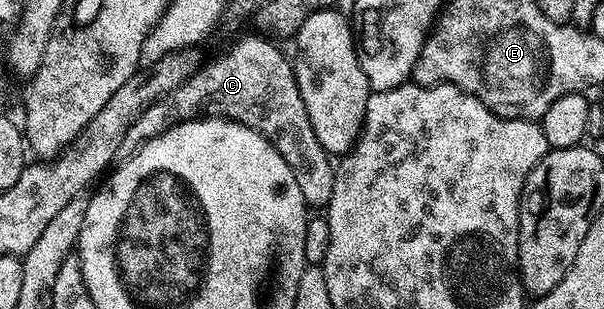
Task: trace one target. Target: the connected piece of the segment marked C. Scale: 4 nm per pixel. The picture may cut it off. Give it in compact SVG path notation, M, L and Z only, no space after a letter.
M241 35L221 56L213 58L209 64L204 64L200 69L193 71L187 80L183 80L177 88L170 90L161 100L155 100L126 130L126 138L122 138L122 146L118 146L120 160L129 160L148 140L158 138L166 130L174 126L184 124L187 120L199 120L201 118L223 118L233 120L266 138L286 158L286 166L294 170L294 179L298 182L298 190L302 190L302 198L313 209L323 209L330 202L334 194L334 178L336 170L333 157L318 142L314 134L314 126L310 126L310 114L306 114L306 102L302 102L302 94L298 90L294 64L288 60L268 40L260 36Z

